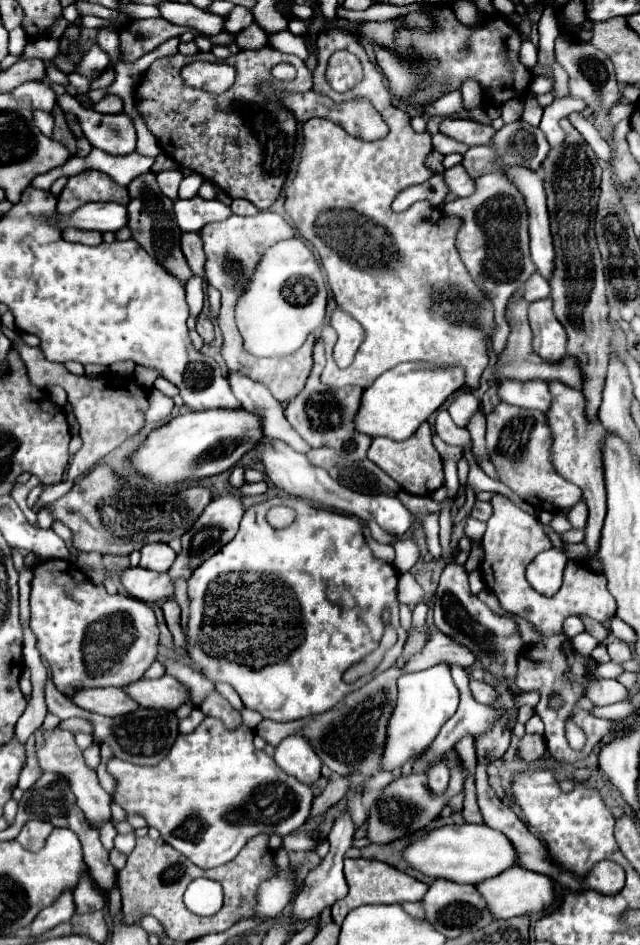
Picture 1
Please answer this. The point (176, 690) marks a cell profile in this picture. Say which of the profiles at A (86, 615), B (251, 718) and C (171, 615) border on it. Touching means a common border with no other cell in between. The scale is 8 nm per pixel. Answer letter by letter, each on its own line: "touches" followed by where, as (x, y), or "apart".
A: touches (133, 682)
B: apart
C: apart

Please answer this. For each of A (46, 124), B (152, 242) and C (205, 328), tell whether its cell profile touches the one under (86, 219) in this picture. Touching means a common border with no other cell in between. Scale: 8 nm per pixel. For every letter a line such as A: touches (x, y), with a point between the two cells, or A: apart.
A: apart
B: touches (127, 215)
C: apart

